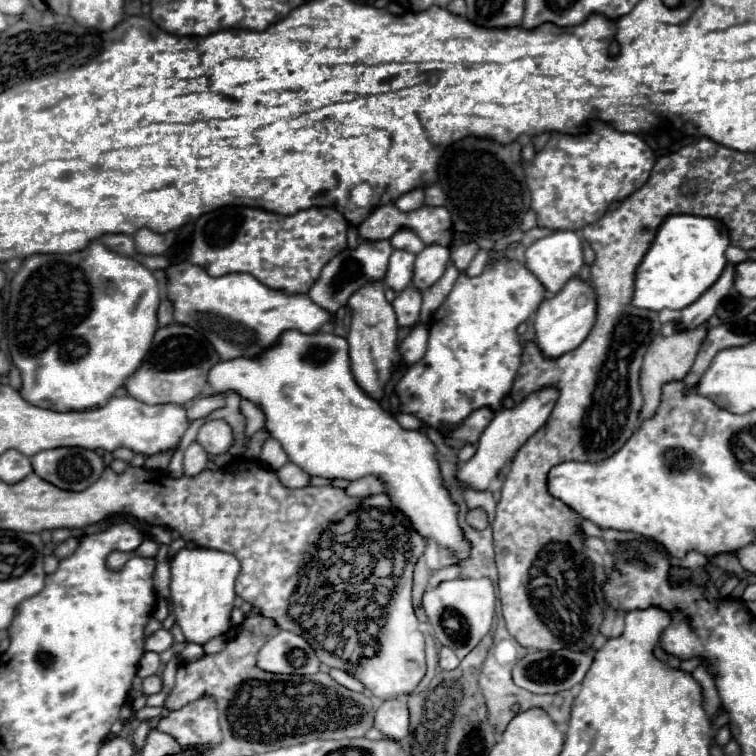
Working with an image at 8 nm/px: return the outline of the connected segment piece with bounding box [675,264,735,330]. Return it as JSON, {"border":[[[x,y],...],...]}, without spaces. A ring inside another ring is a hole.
{"border":[[[727,264],[723,274],[719,276],[719,280],[699,296],[699,300],[695,300],[693,304],[689,304],[687,308],[681,310],[679,320],[675,320],[677,330],[693,330],[701,324],[705,324],[715,308],[719,306],[719,302],[733,290],[733,268],[735,264]]]}

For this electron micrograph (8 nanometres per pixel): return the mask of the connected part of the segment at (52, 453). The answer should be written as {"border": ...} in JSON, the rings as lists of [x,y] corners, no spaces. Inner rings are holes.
{"border":[[[55,448],[31,458],[33,472],[45,482],[71,492],[89,488],[103,474],[103,460],[85,448]]]}

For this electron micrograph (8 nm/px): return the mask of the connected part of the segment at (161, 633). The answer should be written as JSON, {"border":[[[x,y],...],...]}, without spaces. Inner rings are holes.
{"border":[[[161,628],[161,630],[157,630],[157,632],[153,632],[151,636],[145,638],[143,650],[145,650],[145,652],[163,652],[163,650],[167,650],[171,644],[173,644],[171,632],[165,630],[165,628]]]}

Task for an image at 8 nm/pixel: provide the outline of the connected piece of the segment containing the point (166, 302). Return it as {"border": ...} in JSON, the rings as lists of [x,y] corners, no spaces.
{"border":[[[163,298],[161,300],[161,306],[159,306],[157,316],[159,316],[159,326],[167,326],[167,324],[173,322],[173,304],[171,304],[169,298]]]}

